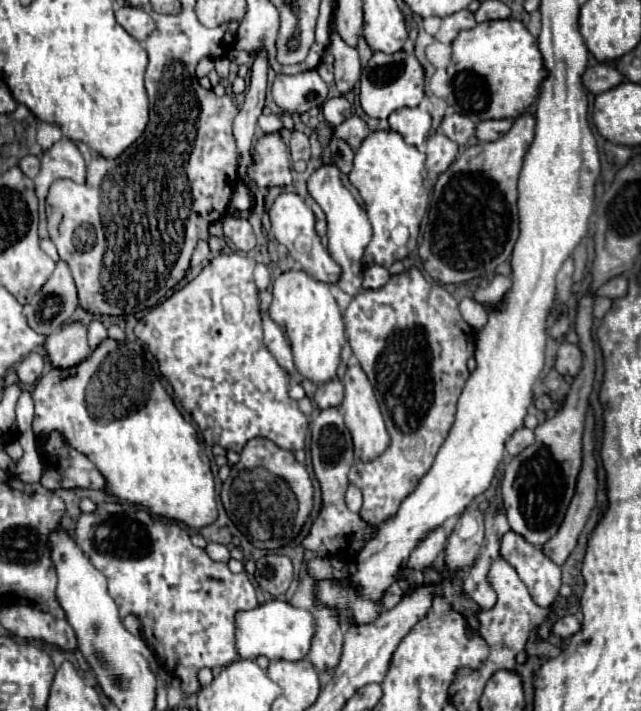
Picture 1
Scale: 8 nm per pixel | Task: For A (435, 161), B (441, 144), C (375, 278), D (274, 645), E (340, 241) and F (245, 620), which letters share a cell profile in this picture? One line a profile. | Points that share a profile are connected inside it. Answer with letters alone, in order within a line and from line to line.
A B
C
D F
E

